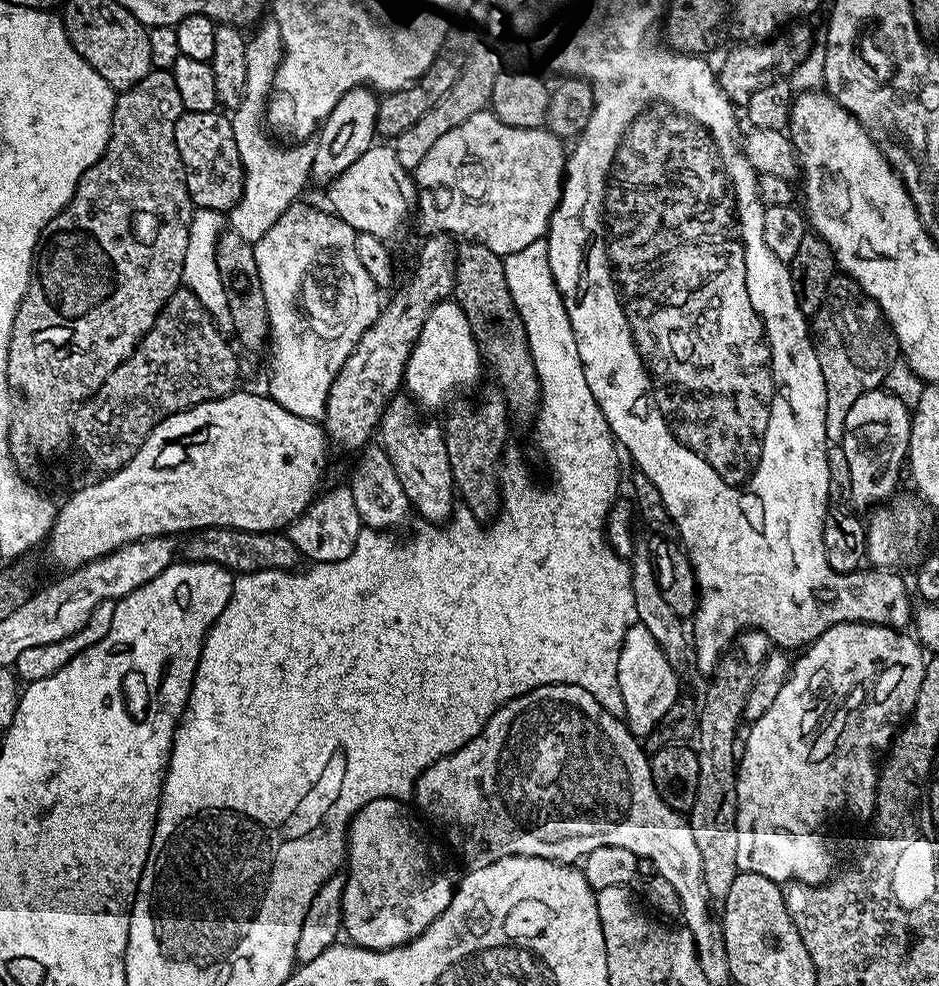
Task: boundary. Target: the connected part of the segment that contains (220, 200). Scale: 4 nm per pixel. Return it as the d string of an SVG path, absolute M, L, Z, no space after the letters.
M185 112L174 126L174 142L182 158L186 186L197 209L228 214L243 197L244 172L232 121L215 112Z

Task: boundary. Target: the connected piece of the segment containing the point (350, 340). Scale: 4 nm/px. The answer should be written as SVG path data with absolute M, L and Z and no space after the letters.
M294 203L285 210L269 232L253 243L252 248L265 295L272 350L272 373L268 376L267 395L278 402L278 406L290 410L290 414L319 421L338 370L342 370L364 331L378 318L382 292L358 259L356 229L331 211L319 212L304 203Z

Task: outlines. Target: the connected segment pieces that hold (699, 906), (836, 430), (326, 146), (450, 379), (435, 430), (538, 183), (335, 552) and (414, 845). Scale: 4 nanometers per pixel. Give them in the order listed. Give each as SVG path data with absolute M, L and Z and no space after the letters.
M547 684L538 686L518 698L514 698L509 704L504 704L494 712L486 722L486 726L466 746L462 746L449 756L443 756L438 762L434 762L424 770L424 773L416 780L414 801L440 827L440 832L456 847L456 852L472 868L490 866L490 862L498 862L502 858L511 856L529 856L530 858L546 858L558 860L562 864L572 864L583 861L598 846L622 846L622 850L630 850L636 857L645 856L657 863L657 876L666 878L674 890L678 890L680 907L682 909L683 923L692 931L692 937L696 943L696 953L700 959L702 968L724 968L728 965L726 958L726 946L724 934L719 923L712 921L713 913L710 911L706 883L703 882L702 859L698 854L697 843L691 834L689 821L681 813L674 811L658 794L652 777L650 756L642 747L641 741L632 735L627 723L621 717L612 716L604 707L596 701L594 694L582 690L582 686L573 684Z
M836 274L832 278L825 301L811 321L810 335L826 382L826 434L829 441L840 442L850 406L854 406L862 394L877 391L883 385L889 363L897 351L896 335L888 327L881 308L847 274Z
M356 88L350 91L330 110L328 119L318 129L318 139L315 141L317 150L311 172L311 183L327 186L336 177L341 176L366 150L370 150L376 135L376 115L378 114L378 96L371 88Z
M441 302L422 326L404 371L403 387L421 409L443 409L444 399L455 388L464 388L467 384L474 383L480 376L480 368L482 369L480 347L470 330L470 322L466 322L466 314L455 302Z
M407 395L393 396L384 407L378 440L390 458L390 466L394 466L394 474L398 474L398 482L402 482L402 490L406 490L406 498L415 515L420 515L424 522L440 526L454 511L452 496L454 500L456 484L452 481L443 427L439 423L423 424L416 420L416 412L417 405Z
M491 110L474 114L474 118L468 118L466 122L462 122L462 126L456 126L454 130L450 130L450 134L446 134L445 137L440 139L430 150L430 154L426 154L426 158L422 158L420 165L414 169L414 183L419 189L418 212L420 208L420 224L425 228L425 233L446 232L453 237L463 238L465 241L486 246L490 250L494 250L494 254L498 254L501 258L517 253L519 250L524 250L526 246L543 239L551 226L552 216L560 205L568 157L566 148L564 152L564 148L560 144L560 142L562 143L561 137L557 133L553 132L552 134L548 131L549 129L546 128L510 127L499 120Z
M344 486L344 488L330 489L325 496L317 495L308 509L294 523L288 525L286 535L290 538L290 542L294 542L294 546L305 561L325 564L344 561L351 554L358 542L361 527L358 506L354 506L352 489Z
M392 796L374 798L358 810L348 826L341 914L347 939L359 948L408 944L450 906L450 898L456 893L458 880L452 877L443 850L408 813L408 806Z

